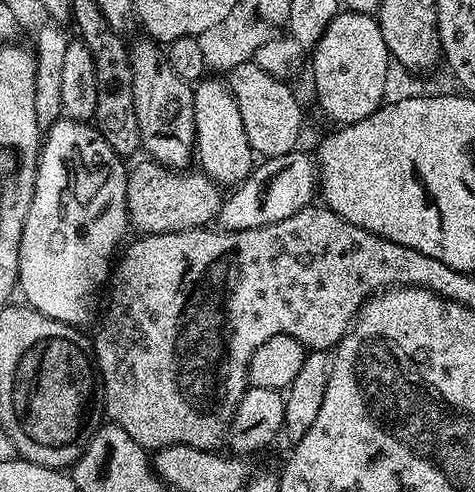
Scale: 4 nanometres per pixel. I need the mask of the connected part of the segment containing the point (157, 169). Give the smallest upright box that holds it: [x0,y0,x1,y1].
[127,162,223,234]

